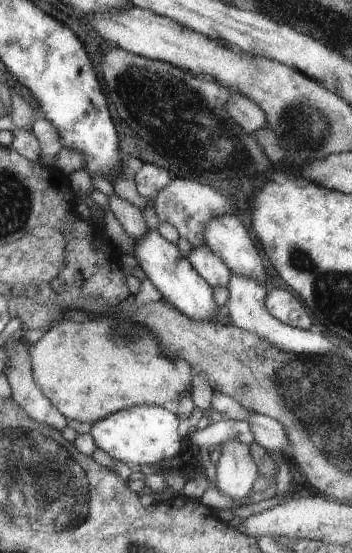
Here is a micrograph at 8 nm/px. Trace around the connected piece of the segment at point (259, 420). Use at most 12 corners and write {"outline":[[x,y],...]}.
{"outline":[[255,413],[250,424],[254,441],[287,456],[288,436],[275,419]]}

